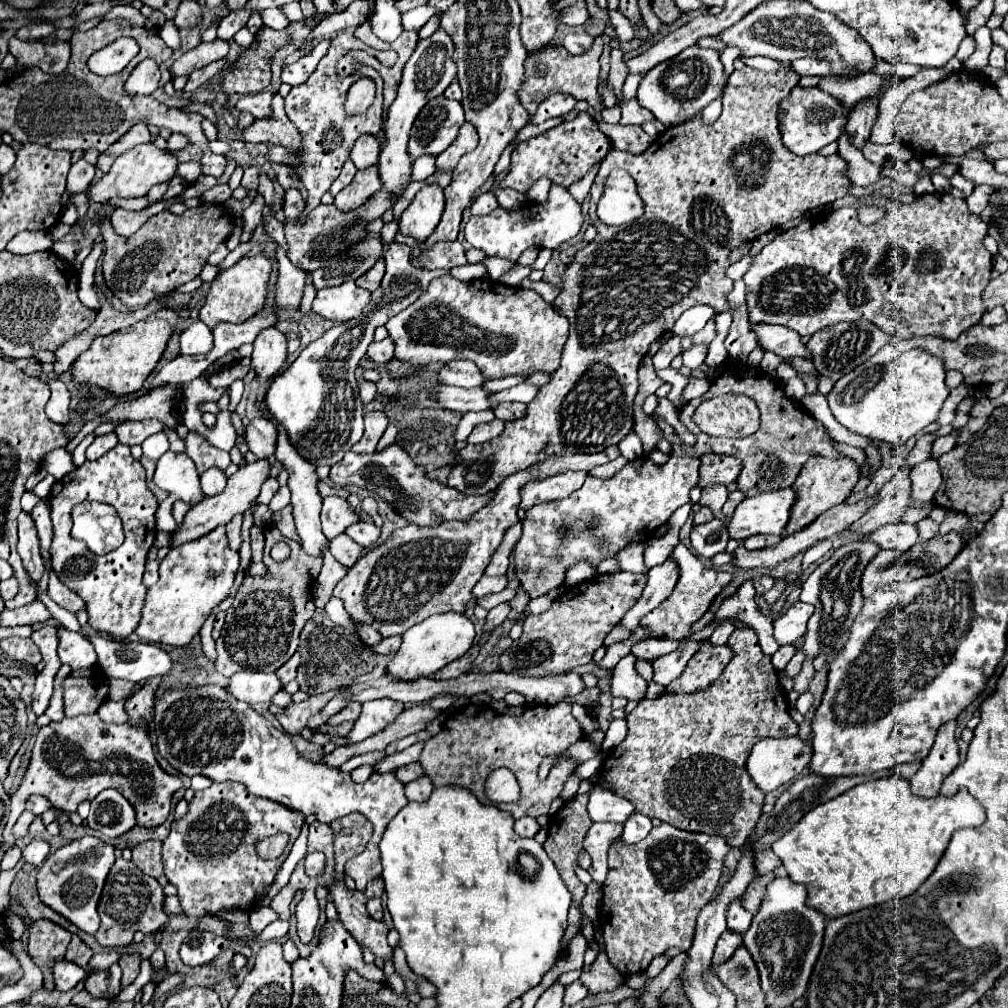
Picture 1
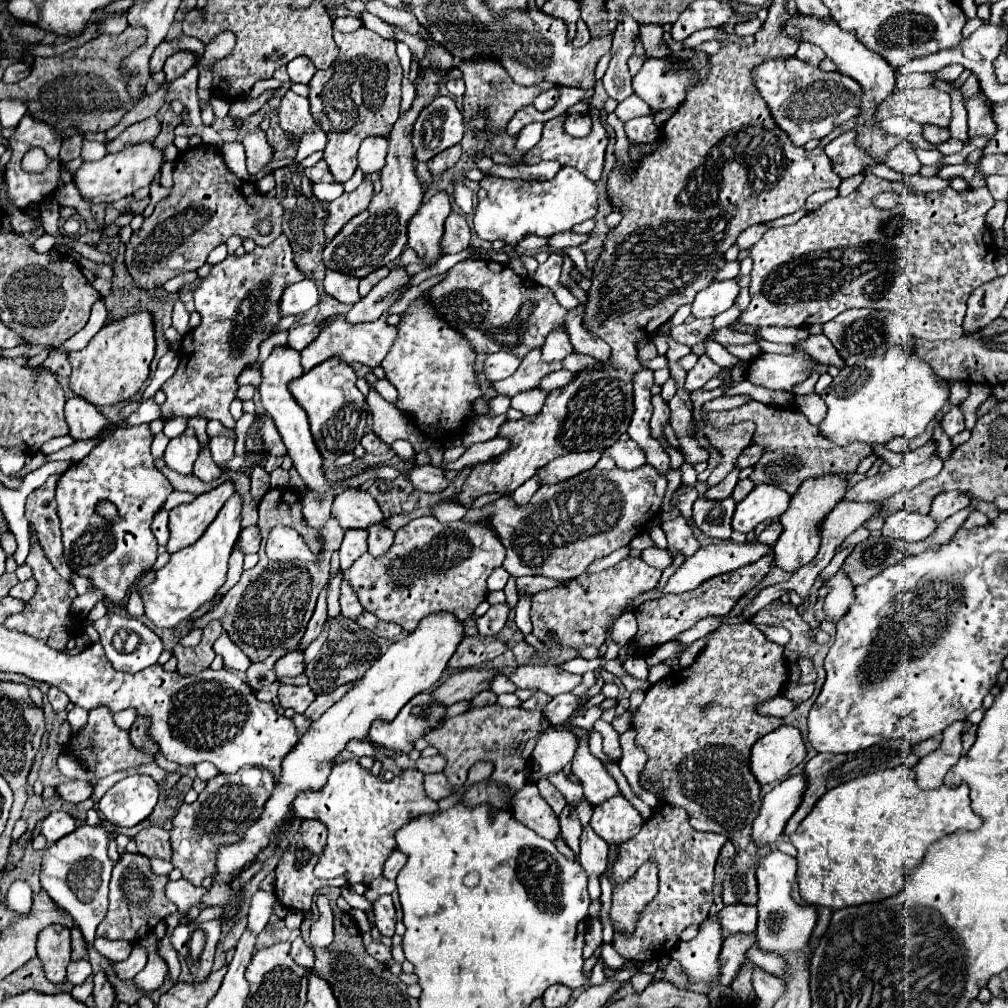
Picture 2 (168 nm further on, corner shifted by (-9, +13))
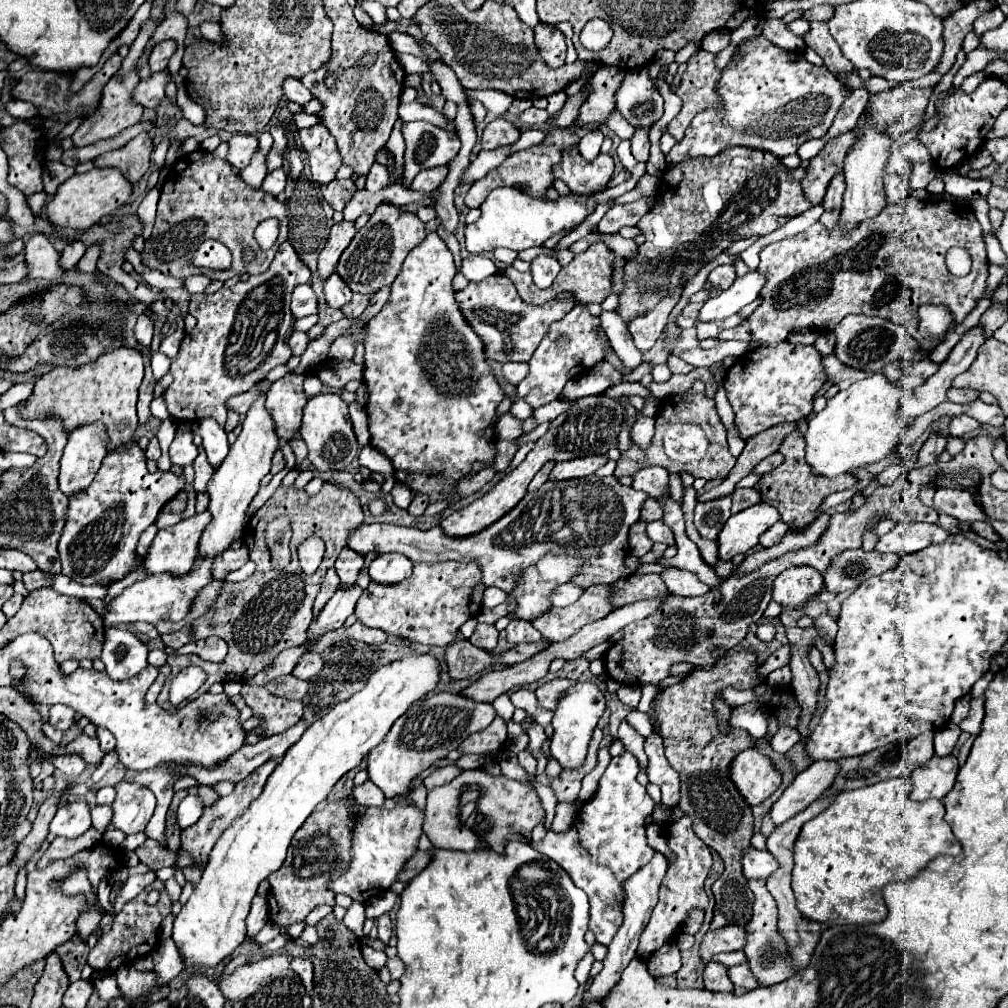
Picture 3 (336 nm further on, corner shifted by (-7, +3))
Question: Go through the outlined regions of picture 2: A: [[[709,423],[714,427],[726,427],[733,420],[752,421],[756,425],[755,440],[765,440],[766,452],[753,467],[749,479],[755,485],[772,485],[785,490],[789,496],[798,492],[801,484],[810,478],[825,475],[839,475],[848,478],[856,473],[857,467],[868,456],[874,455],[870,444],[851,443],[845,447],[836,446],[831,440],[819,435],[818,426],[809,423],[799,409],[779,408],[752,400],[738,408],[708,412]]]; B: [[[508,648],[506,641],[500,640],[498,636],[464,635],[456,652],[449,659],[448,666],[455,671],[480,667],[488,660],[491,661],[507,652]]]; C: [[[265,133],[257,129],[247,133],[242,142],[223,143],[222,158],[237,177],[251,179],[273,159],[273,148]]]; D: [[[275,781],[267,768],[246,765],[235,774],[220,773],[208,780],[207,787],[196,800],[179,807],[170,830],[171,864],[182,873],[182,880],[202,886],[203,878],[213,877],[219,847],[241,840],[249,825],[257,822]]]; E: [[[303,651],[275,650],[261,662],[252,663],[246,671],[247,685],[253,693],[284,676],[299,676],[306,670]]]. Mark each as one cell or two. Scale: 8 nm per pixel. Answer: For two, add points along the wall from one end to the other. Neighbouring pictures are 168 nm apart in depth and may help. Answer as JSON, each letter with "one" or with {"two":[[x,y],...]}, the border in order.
{"A":"one","B":"one","C":{"two":[[241,142],[244,149],[245,166],[251,176]]},"D":"one","E":{"two":[[289,652],[284,654],[273,665],[273,672],[278,678]]}}

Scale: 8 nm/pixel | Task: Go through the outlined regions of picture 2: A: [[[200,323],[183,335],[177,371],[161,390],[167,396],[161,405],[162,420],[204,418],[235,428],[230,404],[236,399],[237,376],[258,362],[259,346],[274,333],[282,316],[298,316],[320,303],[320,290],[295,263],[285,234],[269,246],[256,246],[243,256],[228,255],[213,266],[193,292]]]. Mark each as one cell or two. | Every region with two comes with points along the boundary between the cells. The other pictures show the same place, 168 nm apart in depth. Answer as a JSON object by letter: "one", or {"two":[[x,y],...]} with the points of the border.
{"A":{"two":[[305,278],[289,285],[281,294],[279,305],[281,316]]}}

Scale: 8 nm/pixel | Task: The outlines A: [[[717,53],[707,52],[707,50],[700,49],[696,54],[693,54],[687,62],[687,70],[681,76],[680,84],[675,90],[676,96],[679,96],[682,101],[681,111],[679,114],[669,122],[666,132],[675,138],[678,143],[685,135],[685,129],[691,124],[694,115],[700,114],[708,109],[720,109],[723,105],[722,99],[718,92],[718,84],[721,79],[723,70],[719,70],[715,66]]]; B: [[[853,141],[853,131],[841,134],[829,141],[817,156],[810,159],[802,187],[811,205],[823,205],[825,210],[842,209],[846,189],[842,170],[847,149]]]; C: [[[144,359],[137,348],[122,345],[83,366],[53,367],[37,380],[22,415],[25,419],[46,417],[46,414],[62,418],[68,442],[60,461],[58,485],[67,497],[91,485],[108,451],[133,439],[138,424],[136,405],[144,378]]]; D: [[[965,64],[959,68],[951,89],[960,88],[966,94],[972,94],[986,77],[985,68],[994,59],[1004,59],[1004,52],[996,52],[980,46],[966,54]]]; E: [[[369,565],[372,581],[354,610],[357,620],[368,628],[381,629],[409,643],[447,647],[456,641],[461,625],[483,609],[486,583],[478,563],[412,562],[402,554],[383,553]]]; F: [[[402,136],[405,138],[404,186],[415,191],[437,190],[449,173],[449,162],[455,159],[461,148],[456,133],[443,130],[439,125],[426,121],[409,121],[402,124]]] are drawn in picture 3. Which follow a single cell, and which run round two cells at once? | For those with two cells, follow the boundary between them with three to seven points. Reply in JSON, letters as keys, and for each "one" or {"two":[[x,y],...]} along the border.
{"A":"one","B":{"two":[[841,171],[827,184],[822,204]]},"C":{"two":[[69,433],[77,425],[99,420],[107,432],[108,441],[106,448],[108,450]]},"D":{"two":[[983,72],[970,73],[962,81],[960,87]]},"E":{"two":[[414,562],[410,575],[401,581],[391,583],[372,581]]},"F":{"two":[[447,165],[437,165],[423,169],[410,182],[410,186]]}}

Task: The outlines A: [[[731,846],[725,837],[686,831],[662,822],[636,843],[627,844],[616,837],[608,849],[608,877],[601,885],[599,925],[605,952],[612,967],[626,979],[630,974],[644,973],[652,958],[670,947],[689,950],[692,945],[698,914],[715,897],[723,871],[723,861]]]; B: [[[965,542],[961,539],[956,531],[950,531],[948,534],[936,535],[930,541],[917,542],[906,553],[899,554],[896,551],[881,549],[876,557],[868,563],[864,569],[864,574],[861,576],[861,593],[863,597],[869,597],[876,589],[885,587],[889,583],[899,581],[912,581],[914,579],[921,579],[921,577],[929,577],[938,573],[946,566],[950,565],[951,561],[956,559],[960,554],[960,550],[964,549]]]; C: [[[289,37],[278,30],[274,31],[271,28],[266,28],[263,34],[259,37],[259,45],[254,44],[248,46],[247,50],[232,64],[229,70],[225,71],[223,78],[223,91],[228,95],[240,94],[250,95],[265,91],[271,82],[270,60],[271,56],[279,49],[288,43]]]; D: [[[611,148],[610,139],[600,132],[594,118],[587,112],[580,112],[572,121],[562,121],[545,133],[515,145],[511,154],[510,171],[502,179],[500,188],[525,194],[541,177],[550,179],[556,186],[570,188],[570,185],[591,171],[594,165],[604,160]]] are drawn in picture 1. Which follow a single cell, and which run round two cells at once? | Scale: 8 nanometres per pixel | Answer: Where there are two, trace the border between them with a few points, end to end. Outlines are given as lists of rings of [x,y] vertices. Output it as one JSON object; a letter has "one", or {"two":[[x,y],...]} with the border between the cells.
{"A":"one","B":"one","C":"one","D":"one"}

